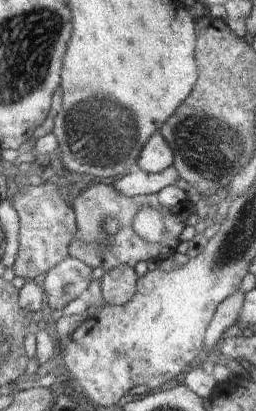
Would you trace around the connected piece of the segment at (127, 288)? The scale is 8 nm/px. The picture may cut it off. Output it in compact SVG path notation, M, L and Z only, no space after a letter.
M128 265L117 266L116 268L109 270L101 279L102 297L104 298L104 302L100 304L100 306L104 304L113 304L124 307L136 294L138 279L139 277L136 274L135 269Z

